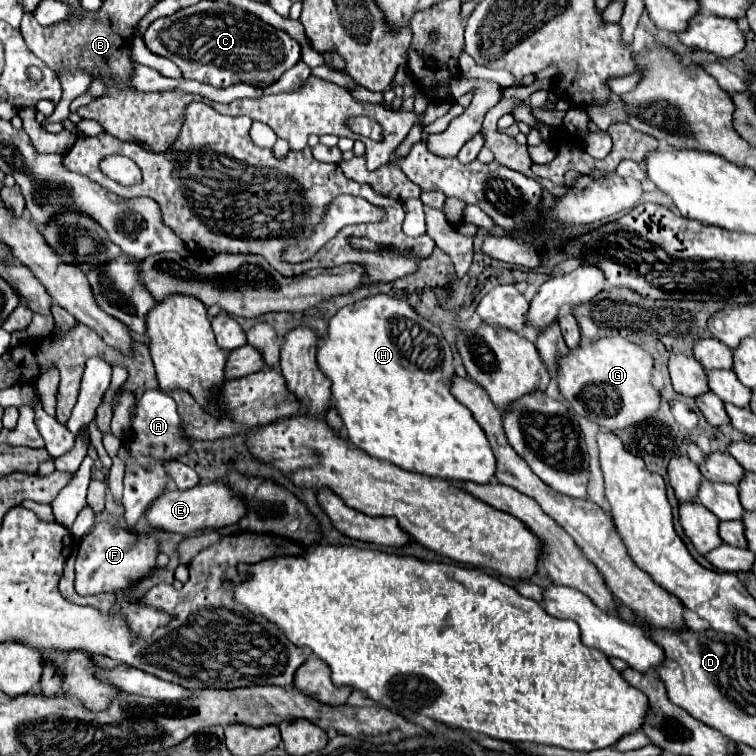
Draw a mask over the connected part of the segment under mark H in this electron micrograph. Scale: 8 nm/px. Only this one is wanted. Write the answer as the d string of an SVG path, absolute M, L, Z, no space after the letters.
M375 294L341 308L329 318L329 330L317 350L317 362L321 372L333 384L333 406L345 422L351 442L369 456L393 462L411 472L445 480L471 480L479 484L491 480L495 472L491 444L487 444L487 436L471 412L451 394L455 376L451 346L441 328L423 318L407 300L389 294Z

